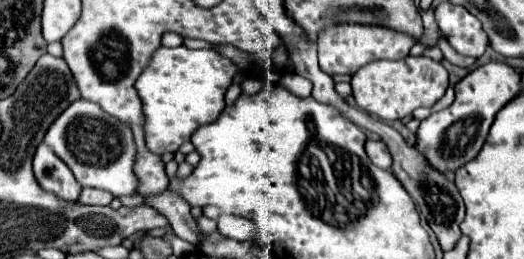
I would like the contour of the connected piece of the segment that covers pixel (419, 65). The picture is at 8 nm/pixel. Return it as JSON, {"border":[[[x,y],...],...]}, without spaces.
{"border":[[[412,57],[398,61],[374,61],[352,75],[352,95],[360,109],[382,121],[396,121],[412,115],[418,107],[432,107],[448,87],[448,71],[428,57]]]}

